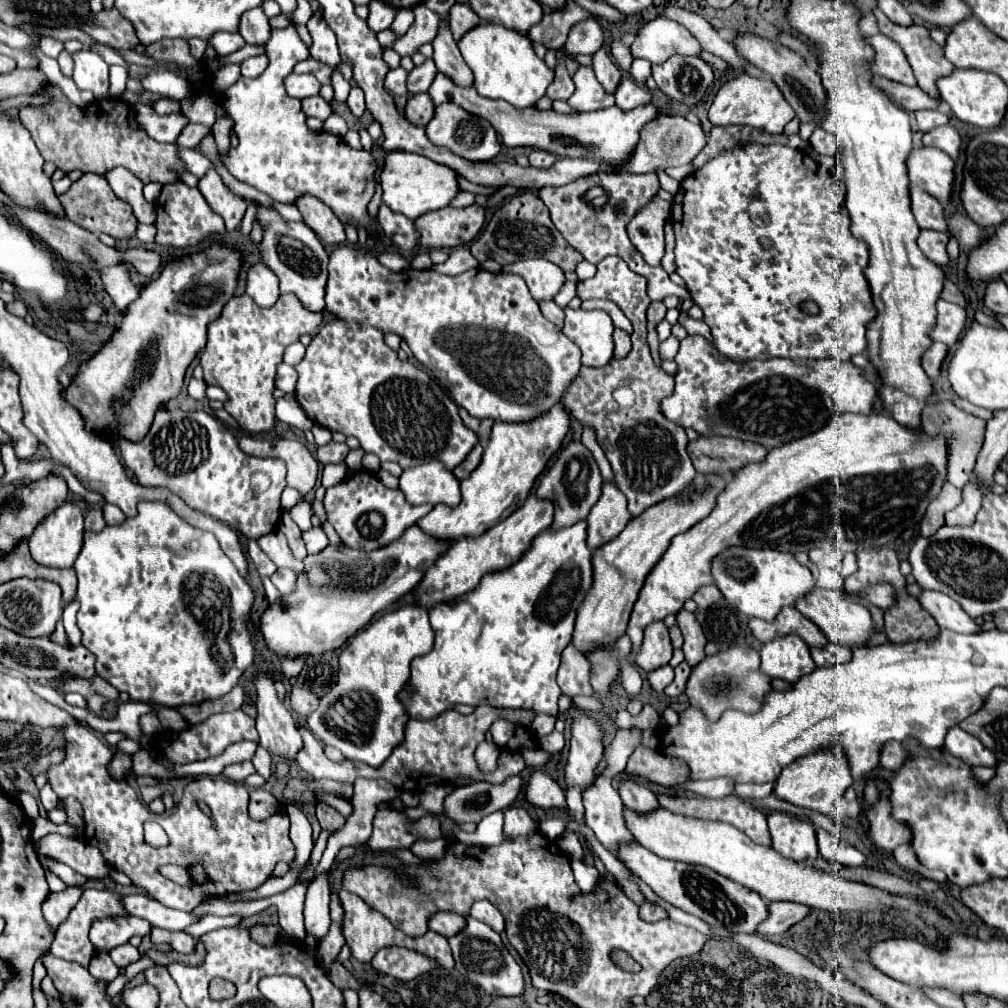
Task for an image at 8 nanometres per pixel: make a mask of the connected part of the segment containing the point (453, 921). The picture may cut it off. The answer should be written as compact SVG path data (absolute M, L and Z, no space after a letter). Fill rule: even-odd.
M436 913L430 917L428 927L434 933L440 933L444 937L452 937L452 935L460 933L460 929L464 929L464 917L460 917L456 913Z

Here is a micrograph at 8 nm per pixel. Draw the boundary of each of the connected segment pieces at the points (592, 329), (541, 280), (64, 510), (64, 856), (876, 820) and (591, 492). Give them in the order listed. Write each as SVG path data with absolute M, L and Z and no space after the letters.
M566 307L562 333L582 351L582 365L602 367L612 359L614 325L604 311L584 311Z
M528 259L516 261L512 265L502 267L506 273L520 273L520 277L528 283L528 289L536 301L552 301L554 295L564 285L564 271L544 259Z
M66 501L56 509L28 539L36 563L46 567L72 567L82 547L82 511L76 503Z
M46 835L36 841L36 851L40 855L56 857L74 871L86 877L108 877L110 865L102 857L102 853L92 847L86 839L72 839L62 835Z
M882 794L880 801L870 811L866 811L864 807L864 815L868 819L868 839L872 841L874 847L892 853L896 847L910 843L912 839L910 829L890 819L890 802L886 795Z
M570 443L566 449L562 449L556 457L556 461L550 465L548 473L542 475L540 485L536 487L538 499L552 499L554 503L554 521L550 529L564 529L574 525L574 521L582 521L588 517L592 505L600 497L600 471L592 457L592 453L582 443Z

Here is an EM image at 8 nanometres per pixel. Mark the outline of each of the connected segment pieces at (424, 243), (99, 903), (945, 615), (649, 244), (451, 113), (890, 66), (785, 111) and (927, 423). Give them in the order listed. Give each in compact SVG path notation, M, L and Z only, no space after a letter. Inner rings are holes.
M470 205L462 209L444 207L432 213L424 213L414 221L416 231L420 233L420 247L442 249L458 247L468 241L474 241L486 221L486 207Z
M86 889L80 897L80 901L76 903L76 907L72 909L68 919L64 923L60 923L58 931L56 931L56 939L52 943L52 953L56 957L62 957L66 961L76 961L80 965L84 965L88 969L92 957L94 957L94 945L90 943L88 939L88 931L92 927L92 921L96 919L104 919L104 917L128 917L130 913L126 911L124 903L122 903L122 897L118 893L112 893L112 891L98 891L98 889Z
M924 591L918 599L924 605L924 609L932 617L936 617L940 627L952 629L956 633L978 633L978 631L982 631L982 627L974 619L970 619L964 613L964 609L960 609L960 605L956 605L956 601L952 601L948 595L936 593L936 591Z
M654 197L628 223L628 235L648 265L660 265L664 257L664 223L670 215L670 207L672 205L668 201Z
M442 103L434 109L434 117L426 127L426 135L434 145L444 145L468 161L490 161L500 153L500 141L494 127L486 119L476 117L454 103Z
M874 35L866 39L868 45L874 49L874 59L868 63L872 73L878 73L886 79L904 83L904 85L916 85L912 67L908 65L908 59L904 57L904 51L896 41L884 37L884 35Z
M742 73L734 79L728 79L716 93L710 109L708 109L708 119L712 125L750 125L768 133L782 133L786 123L794 119L792 107L786 103L782 97L780 89L776 83L766 75L766 77L752 77L748 73Z
M930 403L926 405L924 413L922 413L922 429L924 433L928 433L930 437L946 437L946 445L948 445L948 481L956 487L964 487L970 479L972 479L972 467L974 461L982 449L984 443L984 425L986 421L958 409L954 403Z

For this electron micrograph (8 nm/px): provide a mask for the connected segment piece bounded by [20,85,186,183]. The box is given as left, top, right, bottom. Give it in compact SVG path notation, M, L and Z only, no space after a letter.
M48 85L54 95L54 101L46 107L22 107L20 121L32 133L36 147L44 161L54 163L64 173L80 169L82 173L100 173L104 175L112 167L126 167L140 181L160 181L176 183L180 181L180 171L184 169L182 159L178 157L176 145L160 145L152 141L144 131L138 129L134 111L130 105L106 99L94 101L88 109L72 105L56 85Z

